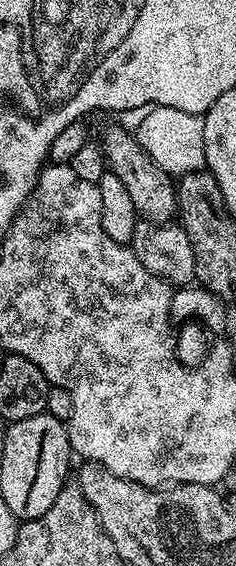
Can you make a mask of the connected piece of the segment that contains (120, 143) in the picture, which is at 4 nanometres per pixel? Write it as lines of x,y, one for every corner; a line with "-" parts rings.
124,127
106,128
102,150
104,152
104,162
107,170
114,177
118,177
118,181
122,181
124,188
129,191
130,197
134,201
136,214
141,220
149,223
170,223
177,218
176,189
173,176
168,175
166,169
162,169
162,165
158,165
158,161
154,161
154,157
150,157
150,153
146,153
142,149
139,139
136,138
131,130
127,131

